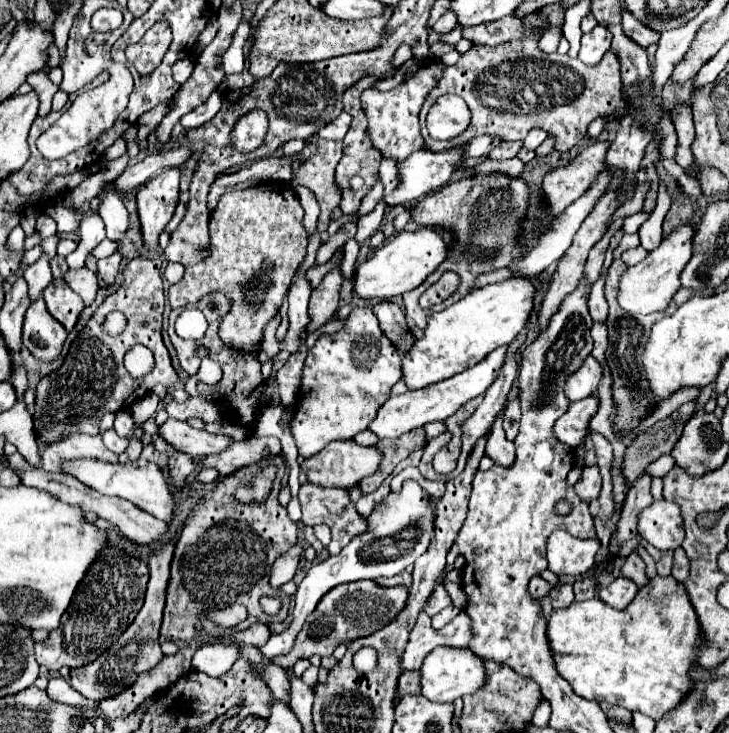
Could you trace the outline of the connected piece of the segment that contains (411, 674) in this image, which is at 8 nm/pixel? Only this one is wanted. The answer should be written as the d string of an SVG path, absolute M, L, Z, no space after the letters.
M403 671L399 677L399 685L397 685L397 699L403 697L405 693L411 695L419 695L421 691L421 673L419 671Z

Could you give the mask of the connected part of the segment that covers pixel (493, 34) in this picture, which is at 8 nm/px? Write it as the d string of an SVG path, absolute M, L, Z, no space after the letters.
M507 15L505 19L497 19L493 23L463 29L465 39L483 45L499 45L511 39L521 39L521 35L527 35L527 29L523 19L517 15Z

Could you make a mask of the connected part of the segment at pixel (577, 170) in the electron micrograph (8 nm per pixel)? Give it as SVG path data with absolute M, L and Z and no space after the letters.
M595 141L585 147L567 167L559 167L545 175L543 191L553 215L565 211L577 197L581 197L589 189L589 183L597 179L601 167L607 167L607 149L609 141Z

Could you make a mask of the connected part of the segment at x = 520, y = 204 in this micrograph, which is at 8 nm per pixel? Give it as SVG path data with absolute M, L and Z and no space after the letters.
M479 173L469 179L451 181L439 191L427 195L417 205L409 209L411 219L421 227L433 227L433 229L445 229L453 233L453 247L449 247L447 259L437 267L435 273L431 273L421 287L415 287L413 291L407 291L403 295L407 317L421 329L425 329L427 317L433 311L439 311L439 305L433 309L421 309L419 297L421 293L433 285L443 271L455 271L461 277L459 289L445 301L445 305L457 303L461 297L465 297L475 287L475 279L483 273L497 271L501 267L509 267L525 253L525 239L523 235L523 221L529 209L529 185L523 177L511 177L507 173Z

